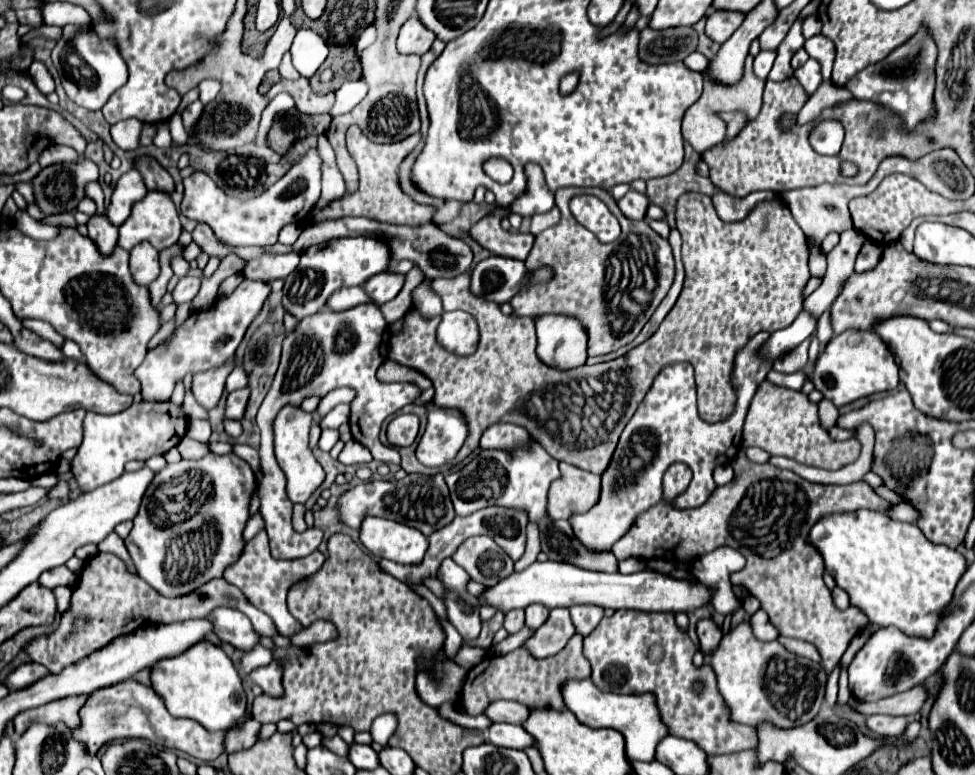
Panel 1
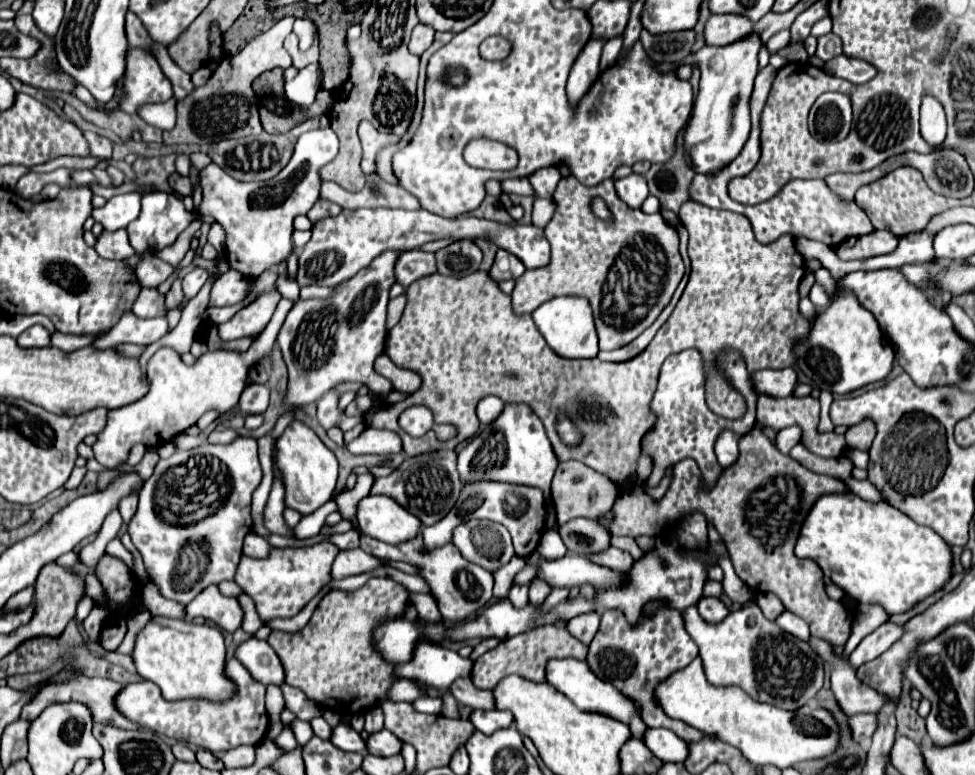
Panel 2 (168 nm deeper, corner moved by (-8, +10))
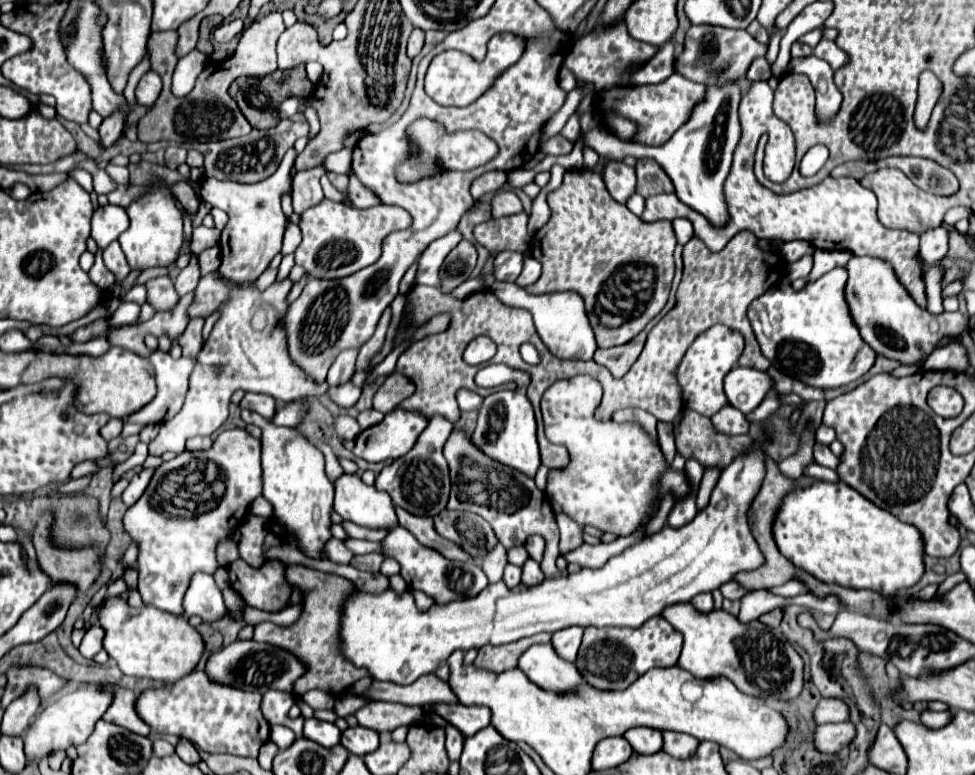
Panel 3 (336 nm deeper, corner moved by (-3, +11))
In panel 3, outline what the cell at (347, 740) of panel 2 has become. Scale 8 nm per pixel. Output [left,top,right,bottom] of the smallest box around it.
[303,719,341,747]

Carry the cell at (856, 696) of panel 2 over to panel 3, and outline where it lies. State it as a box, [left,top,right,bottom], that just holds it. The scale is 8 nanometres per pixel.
[813,699,849,725]

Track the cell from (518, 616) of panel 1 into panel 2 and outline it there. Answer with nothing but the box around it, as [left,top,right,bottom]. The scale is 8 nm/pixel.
[508,586,528,608]

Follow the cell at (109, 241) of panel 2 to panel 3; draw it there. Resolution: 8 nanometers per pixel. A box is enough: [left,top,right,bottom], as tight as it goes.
[103,241,129,281]

